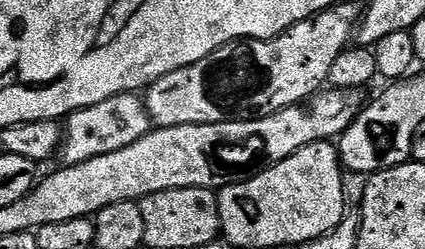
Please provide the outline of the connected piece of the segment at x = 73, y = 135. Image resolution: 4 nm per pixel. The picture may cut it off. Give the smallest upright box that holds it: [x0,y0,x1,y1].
[60,92,152,164]

